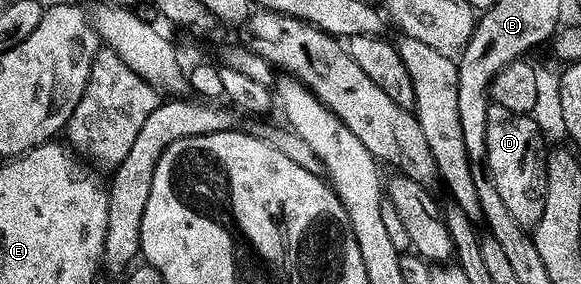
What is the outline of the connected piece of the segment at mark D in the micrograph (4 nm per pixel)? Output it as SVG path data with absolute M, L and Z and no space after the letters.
M490 104L487 111L487 155L485 160L489 178L495 183L507 211L515 223L532 227L539 223L545 206L545 179L543 176L543 149L541 133L532 116L513 114L497 104Z

